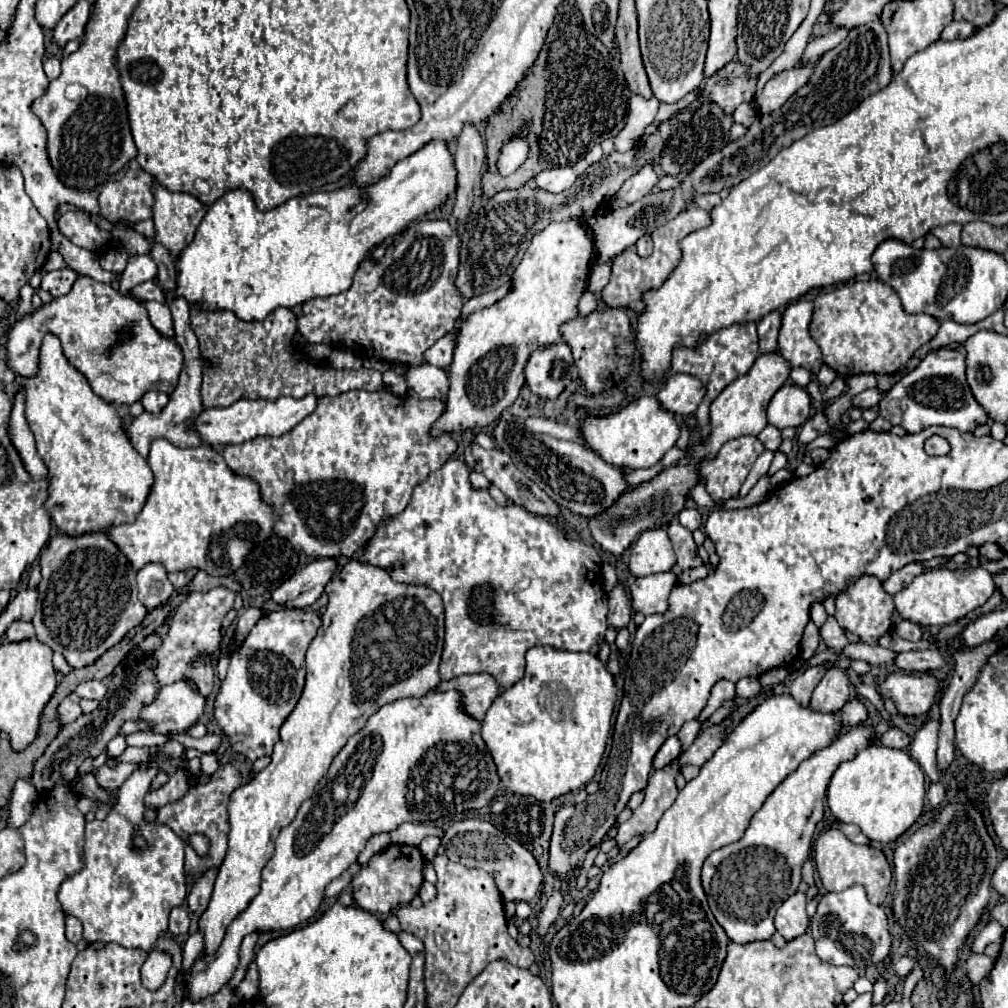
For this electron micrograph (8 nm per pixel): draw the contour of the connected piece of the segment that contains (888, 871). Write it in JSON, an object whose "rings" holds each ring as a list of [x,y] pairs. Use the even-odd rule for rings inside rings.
{"rings":[[[832,828],[824,832],[816,844],[814,844],[814,862],[822,880],[822,886],[828,892],[842,892],[854,884],[860,884],[866,888],[868,900],[872,904],[882,904],[886,900],[890,882],[892,882],[892,868],[882,854],[882,850],[876,850],[872,846],[858,846],[850,842],[838,828]]]}

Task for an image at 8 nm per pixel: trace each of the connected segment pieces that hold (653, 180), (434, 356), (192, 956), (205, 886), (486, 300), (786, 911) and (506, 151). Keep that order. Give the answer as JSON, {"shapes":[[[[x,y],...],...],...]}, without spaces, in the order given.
{"shapes":[[[[646,164],[640,172],[636,172],[630,180],[622,184],[622,188],[612,196],[612,208],[624,208],[642,196],[646,196],[658,184],[658,174],[652,164]]],[[[454,334],[448,338],[440,338],[440,342],[436,342],[436,346],[428,348],[428,354],[424,354],[424,358],[428,364],[446,368],[452,362],[452,352],[454,352]]],[[[194,932],[190,934],[190,938],[184,944],[184,962],[182,962],[182,972],[178,978],[178,986],[182,984],[184,974],[188,972],[188,968],[194,964],[194,960],[198,958],[198,954],[204,950],[204,934],[202,932]]],[[[208,870],[206,874],[202,874],[196,884],[192,886],[190,894],[188,894],[188,902],[192,902],[194,912],[204,912],[208,908],[210,902],[210,894],[212,894],[212,884],[216,880],[216,870]]],[[[510,284],[508,286],[500,286],[496,290],[490,290],[490,292],[484,292],[484,294],[478,294],[474,298],[470,298],[464,308],[462,308],[462,316],[468,316],[470,312],[476,312],[476,310],[482,310],[486,306],[492,306],[496,300],[500,300],[502,296],[506,296],[510,290]]],[[[802,892],[792,894],[788,900],[782,902],[782,906],[778,908],[776,916],[776,930],[786,938],[786,940],[794,940],[798,936],[802,936],[808,928],[808,916],[806,916],[806,898]]],[[[514,138],[504,144],[500,158],[498,158],[498,170],[502,176],[510,176],[528,156],[528,142],[524,138]]]]}

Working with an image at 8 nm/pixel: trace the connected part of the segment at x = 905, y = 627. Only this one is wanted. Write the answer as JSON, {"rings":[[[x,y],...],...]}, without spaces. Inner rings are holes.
{"rings":[[[902,620],[896,624],[896,634],[904,640],[922,640],[922,628],[910,620]]]}

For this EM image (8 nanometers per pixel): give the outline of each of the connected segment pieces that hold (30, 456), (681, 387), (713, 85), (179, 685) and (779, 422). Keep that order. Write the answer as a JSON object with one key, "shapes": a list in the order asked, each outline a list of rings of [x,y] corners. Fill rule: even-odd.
{"shapes":[[[[18,390],[12,400],[12,410],[8,416],[8,434],[10,434],[12,446],[16,448],[20,460],[32,480],[50,480],[48,468],[36,452],[34,436],[26,422],[26,416],[24,416],[24,404],[26,404],[24,390]]],[[[670,374],[658,392],[660,404],[676,416],[688,416],[698,410],[706,394],[704,384],[692,374]]],[[[732,60],[720,74],[714,74],[704,84],[702,100],[714,100],[722,106],[724,112],[734,112],[734,108],[740,102],[752,100],[756,92],[756,84],[746,76],[744,66],[740,66],[736,60]]],[[[178,680],[174,684],[162,686],[156,700],[140,712],[142,720],[152,720],[156,726],[152,732],[160,734],[180,734],[204,714],[206,698],[194,690],[188,680]]],[[[784,384],[768,404],[768,422],[778,430],[802,426],[810,418],[810,396],[798,384]]]]}

